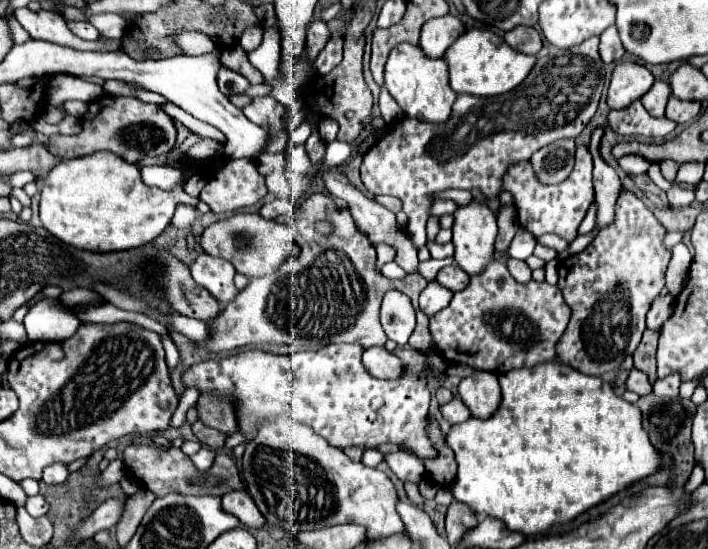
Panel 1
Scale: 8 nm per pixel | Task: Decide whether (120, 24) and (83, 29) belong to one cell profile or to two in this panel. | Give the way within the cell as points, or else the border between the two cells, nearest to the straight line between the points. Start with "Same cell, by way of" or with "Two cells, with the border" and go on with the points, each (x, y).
Two cells, with the border (86, 20), (91, 22), (91, 24), (94, 27), (96, 27), (96, 29), (100, 32), (101, 36)

